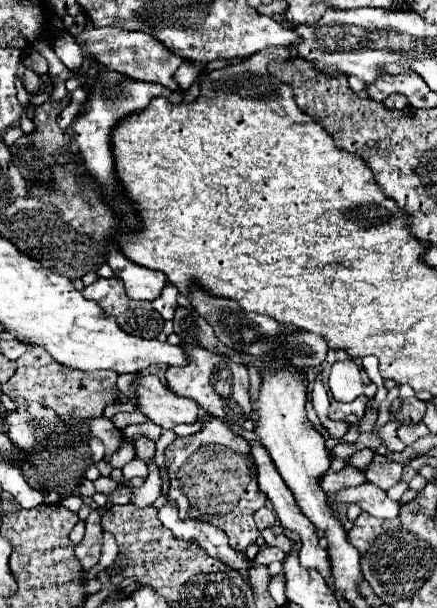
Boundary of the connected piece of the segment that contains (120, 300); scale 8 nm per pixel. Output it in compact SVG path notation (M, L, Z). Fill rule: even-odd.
M119 277L103 279L83 289L83 297L97 301L107 315L113 315L123 331L143 339L155 339L165 319L153 309L151 301L135 301L125 295L123 281Z

